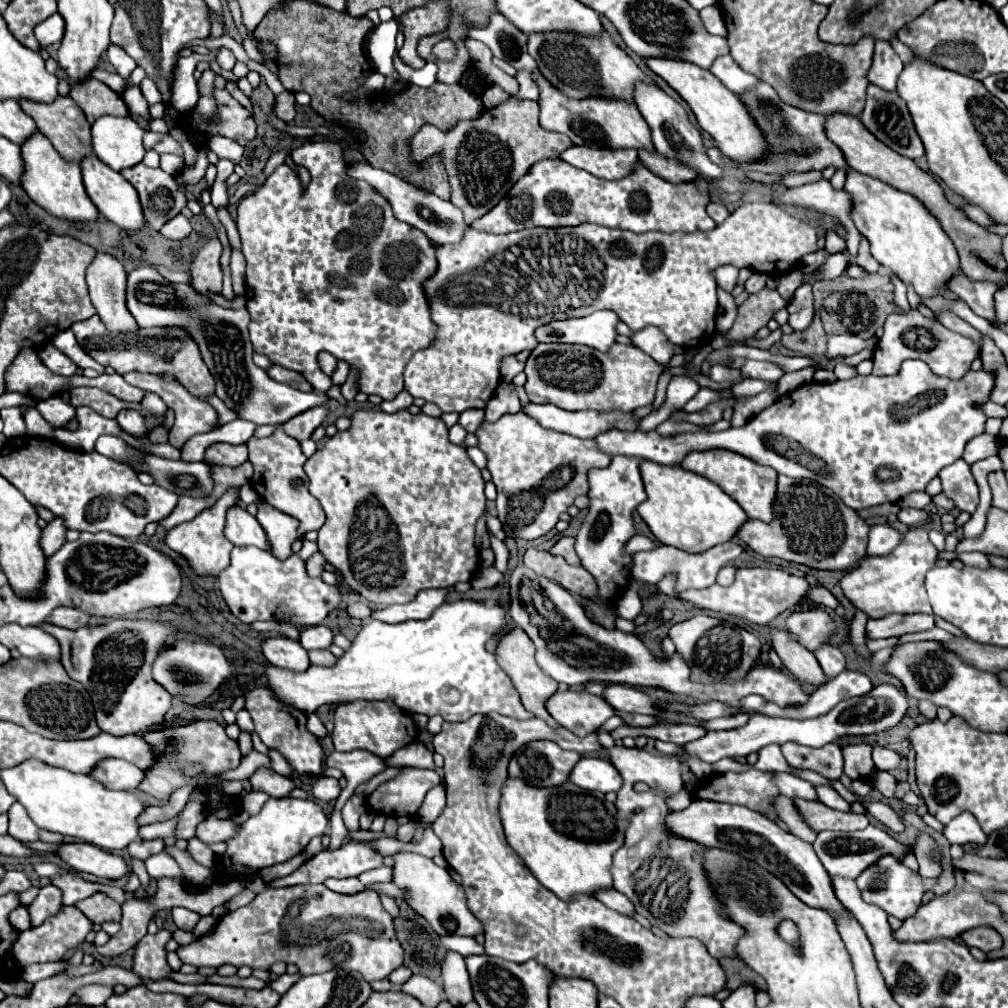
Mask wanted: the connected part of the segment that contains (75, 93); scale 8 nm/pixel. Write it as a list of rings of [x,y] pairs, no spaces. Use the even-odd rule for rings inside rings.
[[[83,79],[71,85],[71,99],[87,113],[87,121],[93,123],[101,115],[129,115],[123,99],[97,79]]]

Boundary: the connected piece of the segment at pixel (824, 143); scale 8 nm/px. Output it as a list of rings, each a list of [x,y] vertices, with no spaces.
[[[763,81],[757,87],[749,89],[745,95],[741,95],[741,99],[749,107],[751,115],[755,117],[755,121],[759,123],[759,127],[763,129],[763,133],[767,135],[771,143],[771,155],[767,161],[759,165],[743,165],[743,167],[757,169],[763,173],[777,173],[777,175],[783,175],[785,171],[797,171],[797,173],[811,171],[811,169],[823,171],[829,165],[833,165],[835,169],[845,167],[843,151],[827,139],[823,115],[807,113],[807,111],[801,111],[797,107],[783,103],[777,91]]]

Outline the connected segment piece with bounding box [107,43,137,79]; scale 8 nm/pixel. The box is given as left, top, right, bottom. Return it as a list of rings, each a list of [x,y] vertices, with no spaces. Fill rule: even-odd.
[[[113,43],[107,47],[107,57],[113,65],[113,69],[123,77],[123,79],[129,79],[129,75],[133,73],[133,69],[137,67],[137,63],[119,47],[115,47]]]

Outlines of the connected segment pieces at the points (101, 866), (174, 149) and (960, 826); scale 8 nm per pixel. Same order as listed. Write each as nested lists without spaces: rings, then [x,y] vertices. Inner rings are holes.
[[[59,843],[55,853],[77,873],[91,873],[103,879],[119,879],[127,873],[127,863],[121,855],[89,843]]]
[[[165,135],[163,141],[159,141],[155,145],[155,151],[157,153],[175,153],[178,156],[182,156],[183,154],[181,145],[171,135]]]
[[[963,811],[955,819],[951,819],[951,823],[943,827],[943,835],[947,837],[949,843],[957,843],[957,845],[967,845],[967,843],[983,845],[987,841],[987,835],[983,833],[983,829],[969,811]]]

